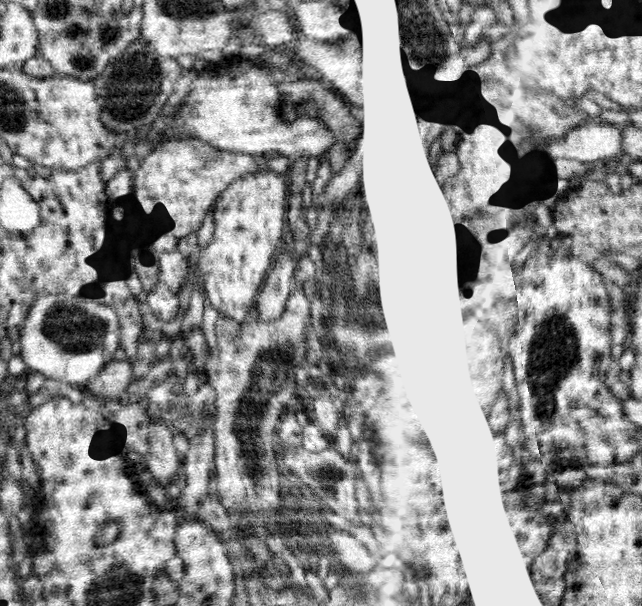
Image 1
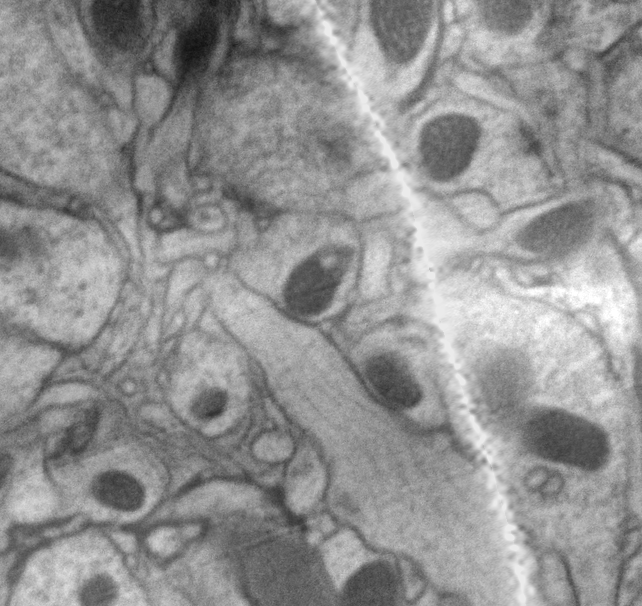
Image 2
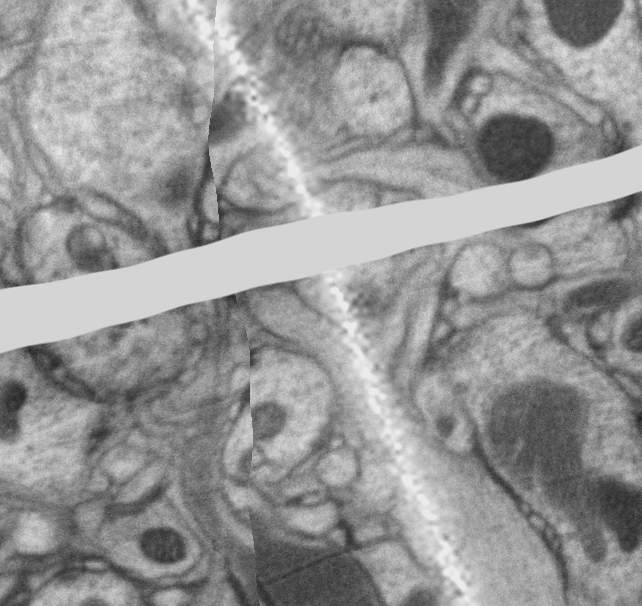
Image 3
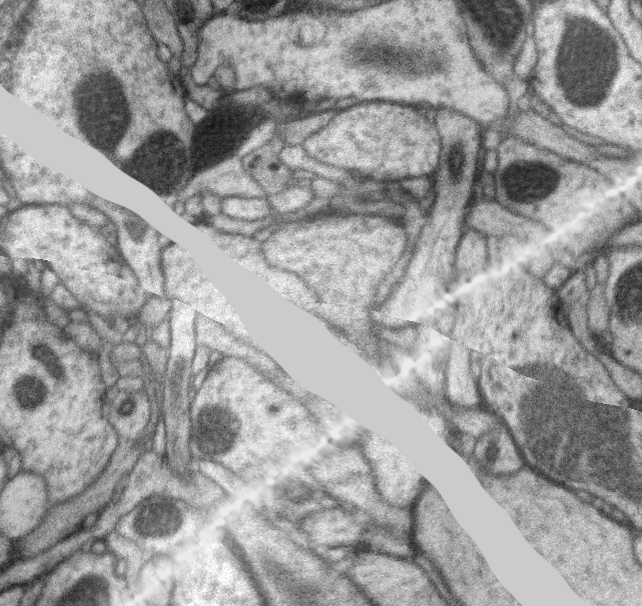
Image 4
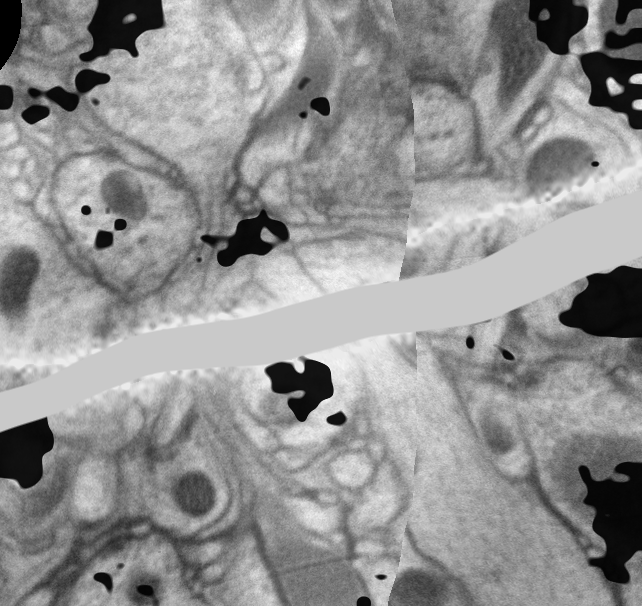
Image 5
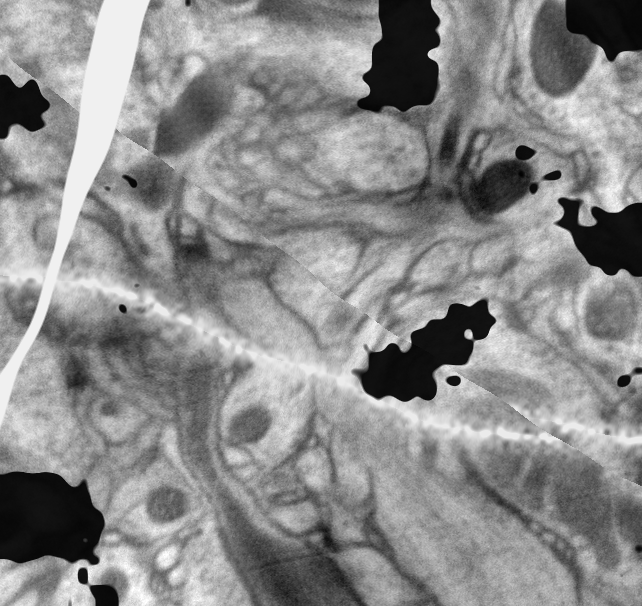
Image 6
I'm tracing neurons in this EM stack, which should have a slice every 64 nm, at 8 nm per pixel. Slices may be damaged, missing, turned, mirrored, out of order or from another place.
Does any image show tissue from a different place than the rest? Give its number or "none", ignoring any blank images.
1

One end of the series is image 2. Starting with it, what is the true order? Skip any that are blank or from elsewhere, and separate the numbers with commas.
2, 5, 3, 6, 4

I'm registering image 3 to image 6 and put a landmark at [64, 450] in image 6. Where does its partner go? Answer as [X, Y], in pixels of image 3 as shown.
[66, 487]

